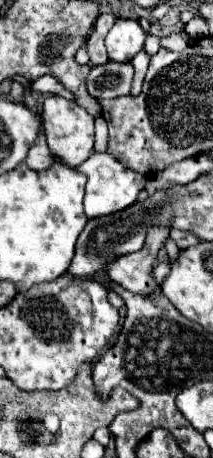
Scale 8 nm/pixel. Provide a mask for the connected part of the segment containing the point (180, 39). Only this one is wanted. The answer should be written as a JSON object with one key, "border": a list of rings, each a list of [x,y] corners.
{"border":[[[172,34],[161,39],[161,46],[173,52],[181,52],[189,44],[190,39],[187,34]]]}

